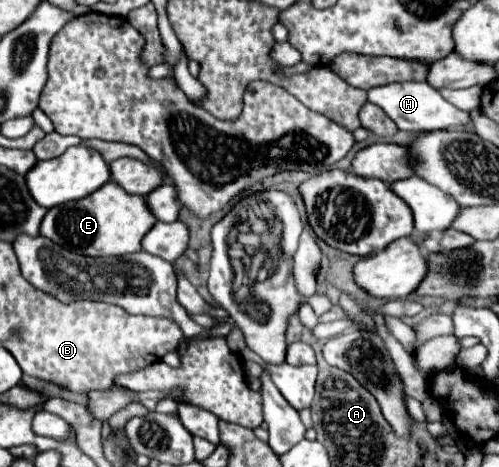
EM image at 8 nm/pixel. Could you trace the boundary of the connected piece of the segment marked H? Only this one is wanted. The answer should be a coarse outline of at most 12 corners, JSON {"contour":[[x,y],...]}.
{"contour":[[423,83],[369,91],[403,131],[465,125],[469,113]]}

